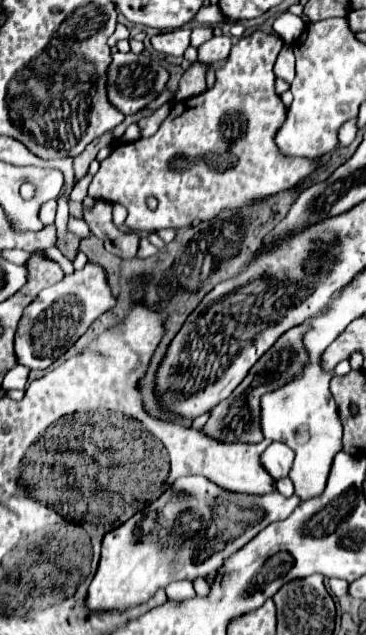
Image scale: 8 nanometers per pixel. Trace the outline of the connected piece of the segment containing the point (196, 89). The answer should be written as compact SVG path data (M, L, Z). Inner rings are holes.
M196 62L184 72L176 98L178 100L188 100L188 98L194 98L194 96L202 94L204 90L206 90L206 66Z

